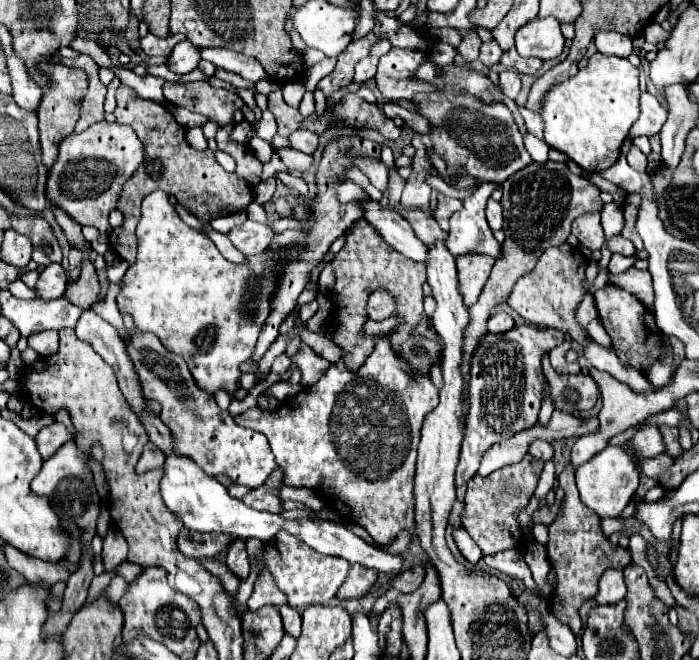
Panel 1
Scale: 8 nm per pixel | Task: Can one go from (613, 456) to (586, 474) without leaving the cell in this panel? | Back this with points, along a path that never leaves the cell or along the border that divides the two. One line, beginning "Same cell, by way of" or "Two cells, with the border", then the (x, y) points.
Same cell, by way of (604, 471)

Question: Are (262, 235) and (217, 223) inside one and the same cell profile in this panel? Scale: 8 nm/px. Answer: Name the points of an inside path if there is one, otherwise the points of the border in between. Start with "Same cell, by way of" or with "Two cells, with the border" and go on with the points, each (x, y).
Two cells, with the border (227, 235), (231, 231), (231, 229), (239, 227), (239, 225), (242, 225), (248, 219)

